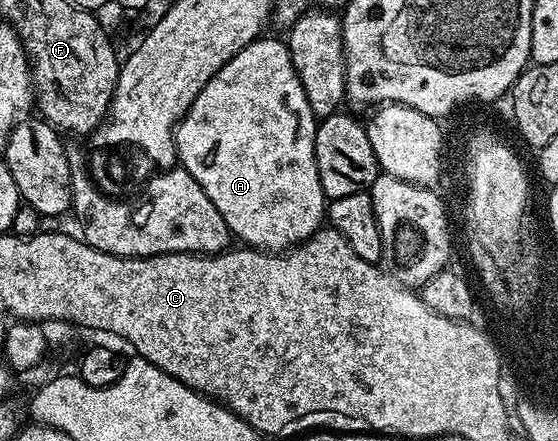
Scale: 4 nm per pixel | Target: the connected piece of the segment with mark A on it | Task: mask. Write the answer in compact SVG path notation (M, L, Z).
M266 35L240 50L206 84L204 91L200 91L200 95L196 95L196 99L190 104L190 110L182 116L181 121L178 122L178 128L174 131L174 146L178 148L178 161L181 168L188 170L192 179L196 179L196 183L200 183L200 187L204 187L204 195L208 195L208 199L212 199L212 203L216 203L216 211L220 211L220 215L224 215L224 223L228 223L231 234L237 240L239 237L242 240L239 242L243 246L263 251L285 251L308 240L317 229L323 228L328 217L328 198L320 187L320 175L316 171L314 140L317 130L318 121L312 107L308 107L308 95L304 95L304 87L300 87L300 79L292 67L289 47L285 40L277 41L276 38Z

